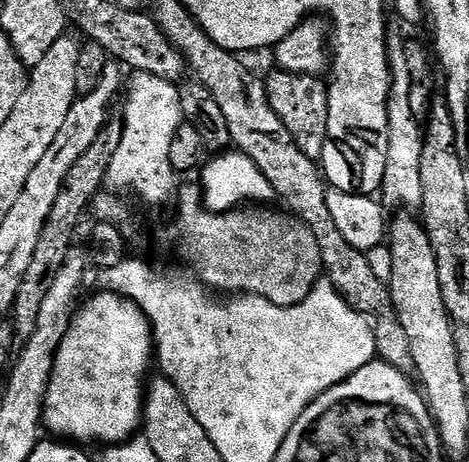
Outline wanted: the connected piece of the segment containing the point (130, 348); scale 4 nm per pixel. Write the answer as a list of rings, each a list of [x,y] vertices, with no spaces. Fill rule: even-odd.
[[[100,293],[82,301],[70,317],[45,392],[44,429],[73,444],[116,444],[134,437],[143,426],[145,373],[155,362],[153,329],[145,313],[121,294]]]

